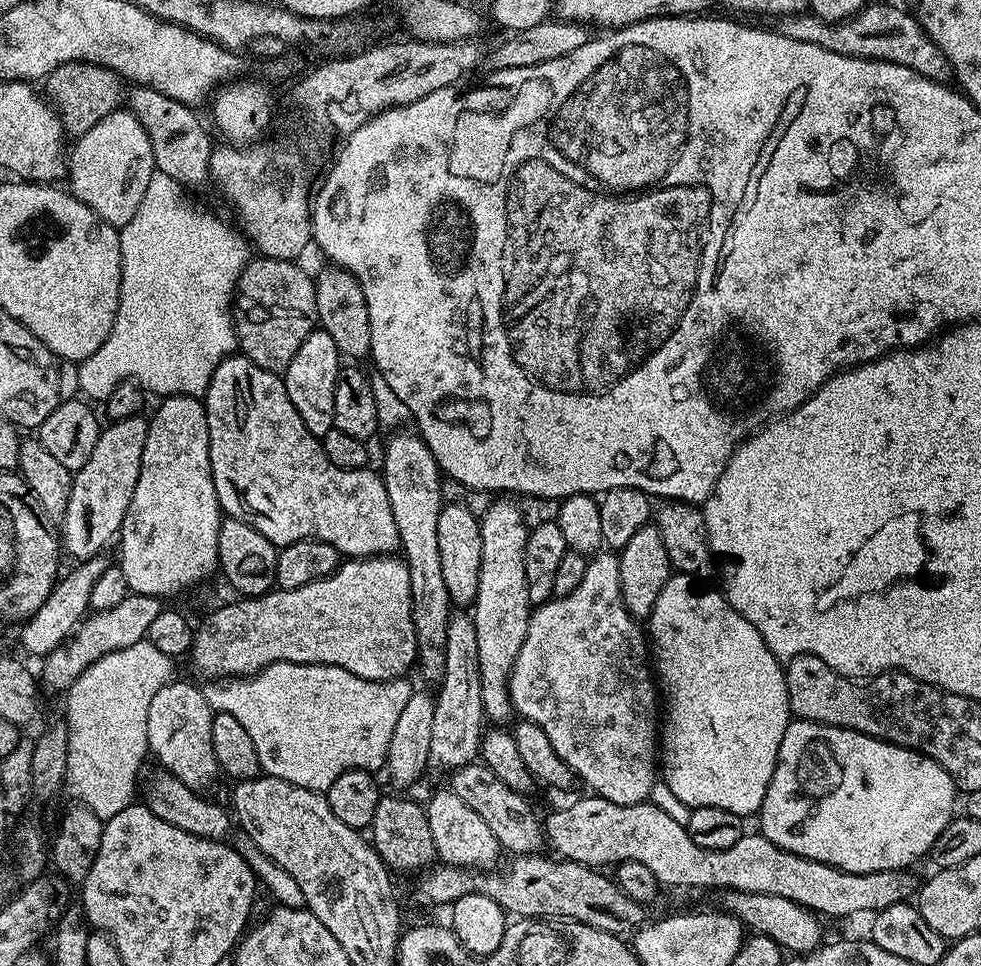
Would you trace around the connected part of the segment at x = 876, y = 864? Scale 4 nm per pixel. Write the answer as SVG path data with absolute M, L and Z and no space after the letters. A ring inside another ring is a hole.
M793 719L786 726L786 734L782 734L782 746L778 746L778 762L774 766L774 778L770 778L770 786L766 790L766 798L762 798L762 806L758 813L760 820L759 831L774 846L782 850L790 850L802 858L810 858L814 862L822 862L834 866L843 872L850 874L874 874L882 870L898 870L899 868L908 870L913 867L915 860L920 860L929 855L938 842L938 834L946 830L958 812L958 789L956 783L934 762L929 756L923 756L920 752L915 752L912 748L903 748L897 744L891 744L889 740L880 740L877 736L867 736L854 730L836 728L833 724L820 724L817 720L797 720Z

